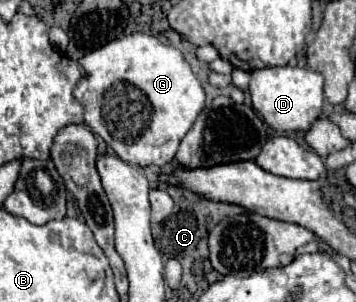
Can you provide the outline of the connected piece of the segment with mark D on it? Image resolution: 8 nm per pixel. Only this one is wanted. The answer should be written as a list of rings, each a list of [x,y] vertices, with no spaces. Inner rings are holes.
[[[270,67],[250,73],[250,97],[256,113],[274,129],[274,131],[306,131],[310,123],[322,115],[322,91],[324,77],[312,69],[300,67]]]

